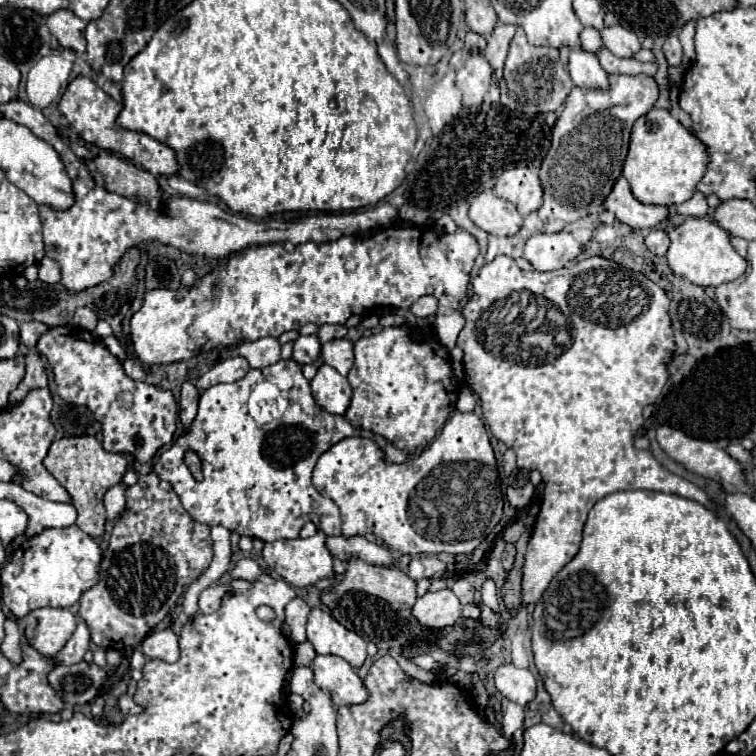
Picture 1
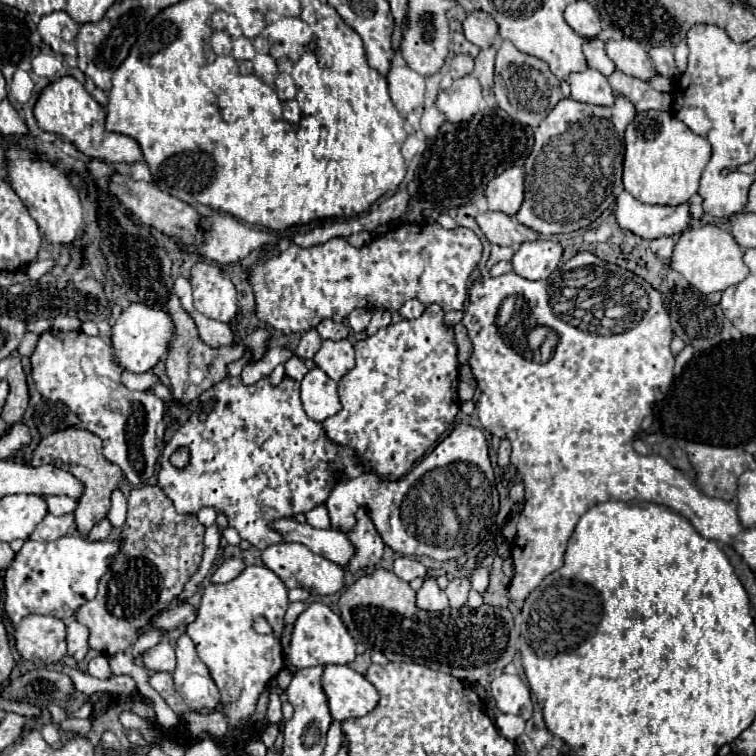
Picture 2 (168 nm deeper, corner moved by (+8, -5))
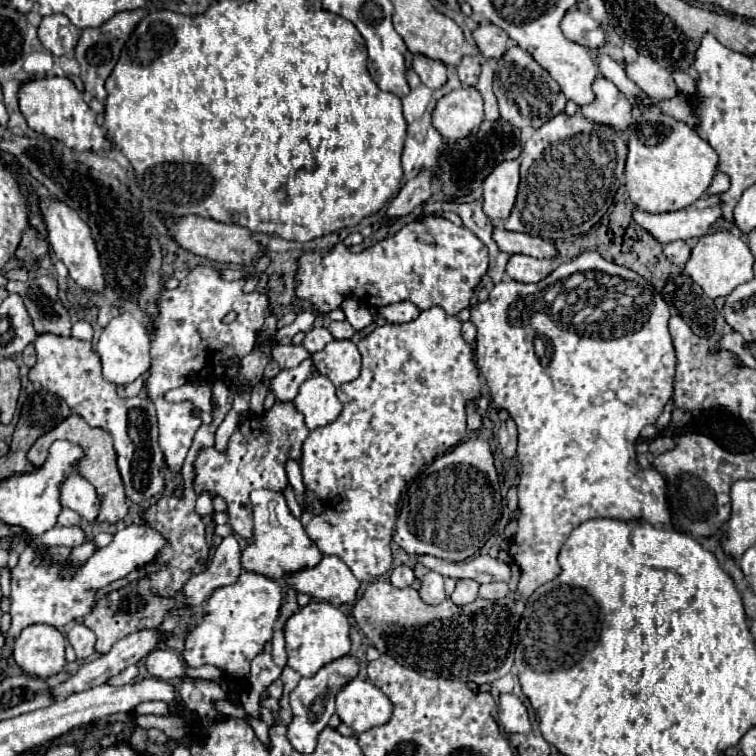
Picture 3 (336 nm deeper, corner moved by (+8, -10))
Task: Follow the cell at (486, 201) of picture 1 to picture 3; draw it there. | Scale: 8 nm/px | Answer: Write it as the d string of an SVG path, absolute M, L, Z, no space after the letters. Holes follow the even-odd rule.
M501 226L495 228L495 242L501 252L507 254L527 254L533 258L555 258L557 250L551 242L545 242L543 238L521 234L521 232L509 232Z

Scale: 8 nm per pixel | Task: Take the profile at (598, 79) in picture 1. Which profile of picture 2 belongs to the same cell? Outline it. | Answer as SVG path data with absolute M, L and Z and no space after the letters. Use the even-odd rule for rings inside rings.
M587 69L583 73L571 73L569 85L571 85L571 99L579 103L609 107L615 101L615 93L607 77L599 73L597 69Z

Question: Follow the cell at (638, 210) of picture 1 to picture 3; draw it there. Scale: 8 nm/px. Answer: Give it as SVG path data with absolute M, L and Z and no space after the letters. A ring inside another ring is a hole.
M703 196L683 210L663 214L649 214L635 208L631 218L659 244L669 244L675 240L691 240L703 236L707 228L717 218L721 218L721 202L717 196Z

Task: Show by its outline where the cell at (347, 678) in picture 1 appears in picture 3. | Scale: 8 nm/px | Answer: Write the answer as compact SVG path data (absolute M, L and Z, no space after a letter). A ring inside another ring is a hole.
M351 678L337 694L337 716L359 734L385 724L391 718L391 702L369 680Z

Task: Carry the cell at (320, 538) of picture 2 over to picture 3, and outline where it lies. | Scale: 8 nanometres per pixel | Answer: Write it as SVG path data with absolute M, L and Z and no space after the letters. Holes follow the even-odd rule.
M253 490L251 504L253 504L253 514L255 514L255 528L253 528L253 544L249 544L241 552L241 566L245 570L259 572L273 580L281 580L285 572L313 568L321 562L323 552L305 534L301 522L293 518L283 494L271 492L271 490Z

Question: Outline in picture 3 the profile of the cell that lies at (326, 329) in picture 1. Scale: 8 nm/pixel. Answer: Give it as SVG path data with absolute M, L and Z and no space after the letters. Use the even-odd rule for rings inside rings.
M331 322L329 324L329 332L333 334L335 340L345 340L345 338L349 340L355 334L355 330L351 328L349 322Z

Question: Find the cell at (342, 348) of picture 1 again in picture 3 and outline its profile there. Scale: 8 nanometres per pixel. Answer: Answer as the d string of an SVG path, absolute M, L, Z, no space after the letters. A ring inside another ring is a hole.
M333 340L311 360L319 374L327 376L335 386L355 380L361 370L361 354L351 340Z

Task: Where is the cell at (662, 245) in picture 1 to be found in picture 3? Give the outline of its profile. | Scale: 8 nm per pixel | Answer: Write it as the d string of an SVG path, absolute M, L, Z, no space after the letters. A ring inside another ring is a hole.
M677 240L677 242L669 242L663 246L663 254L675 262L675 264L685 264L689 260L689 254L691 254L691 248L687 242L683 240Z

